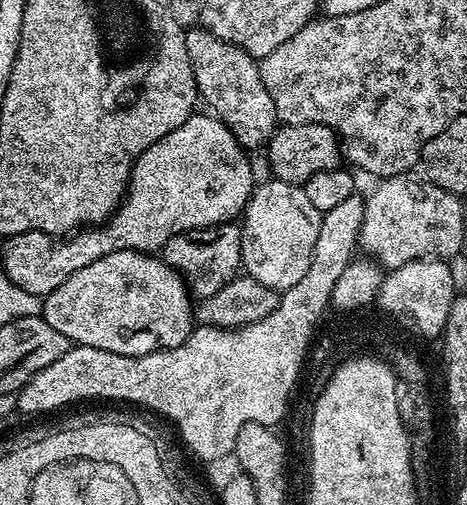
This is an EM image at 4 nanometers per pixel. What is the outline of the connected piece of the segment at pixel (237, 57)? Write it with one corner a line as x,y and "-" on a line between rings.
197,25
193,31
185,30
184,36
186,53
190,53
194,69
196,90
199,98
208,102
207,110
227,125
241,147
263,148
276,132
278,120
274,100
270,93
266,93
266,85
262,85
259,62
233,43
223,43
203,26

